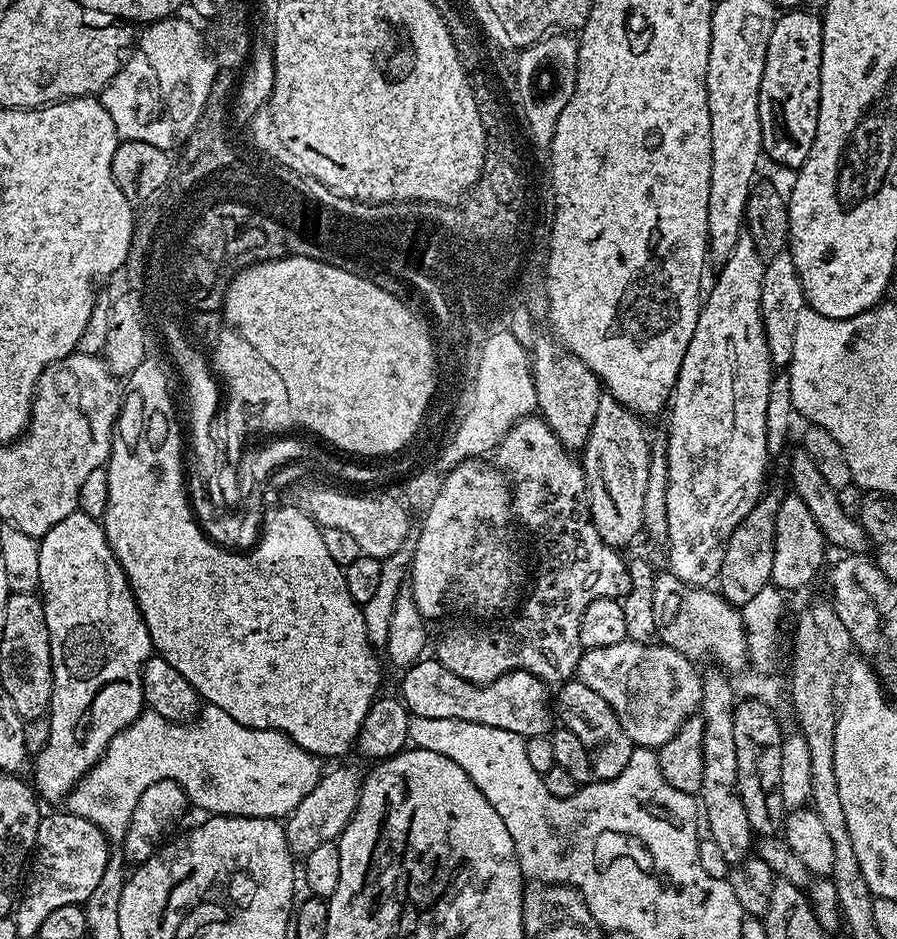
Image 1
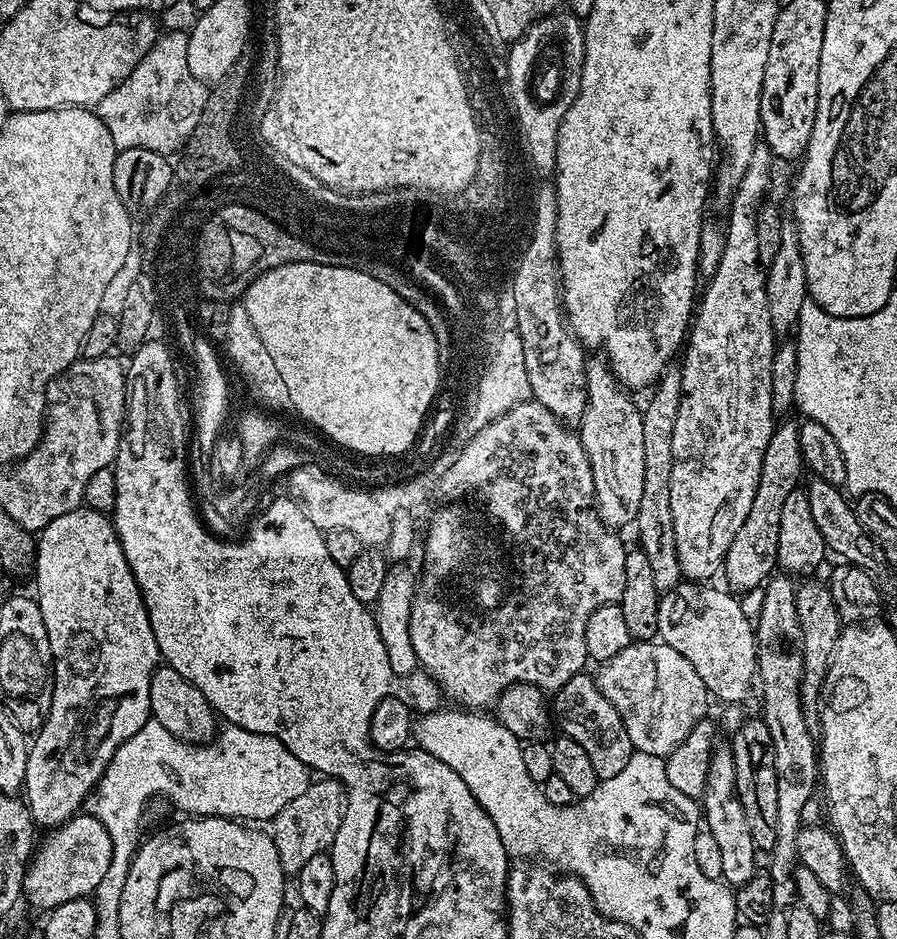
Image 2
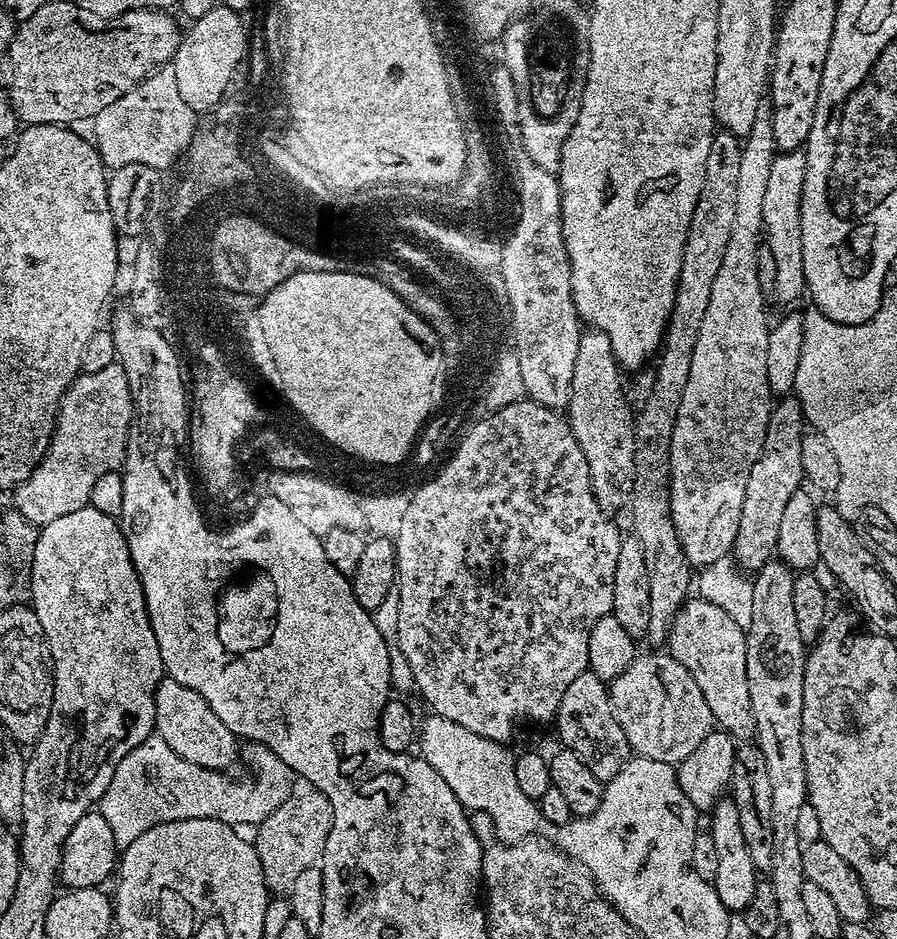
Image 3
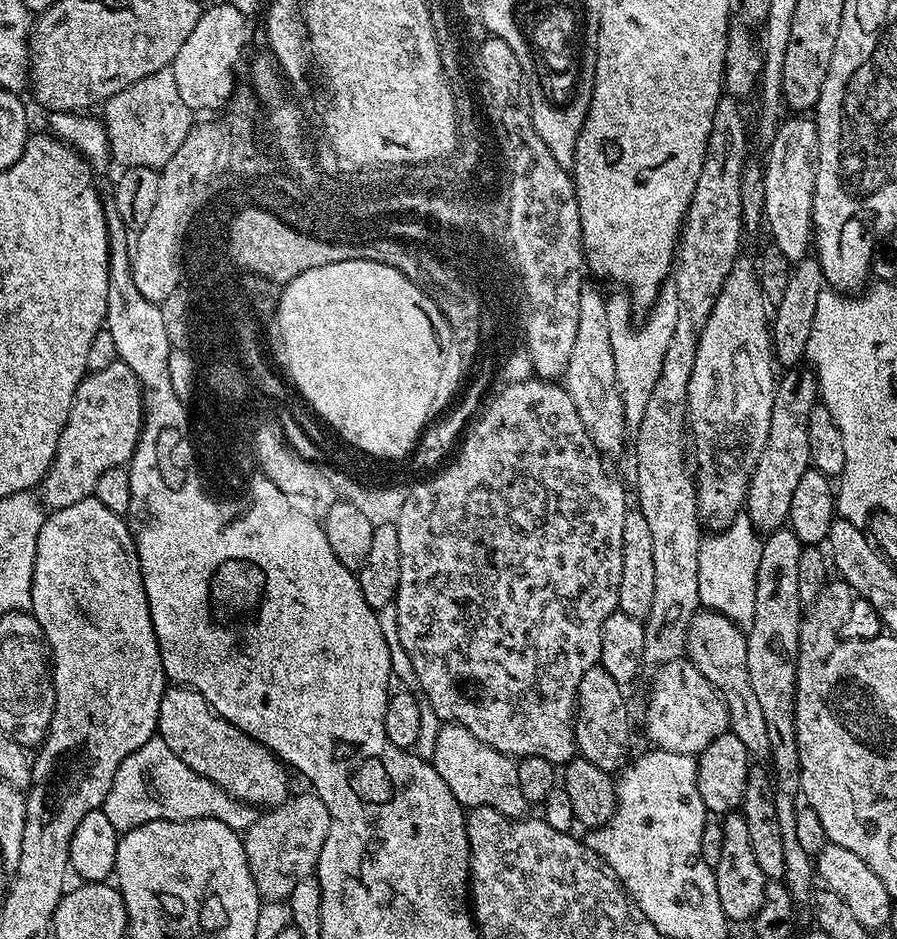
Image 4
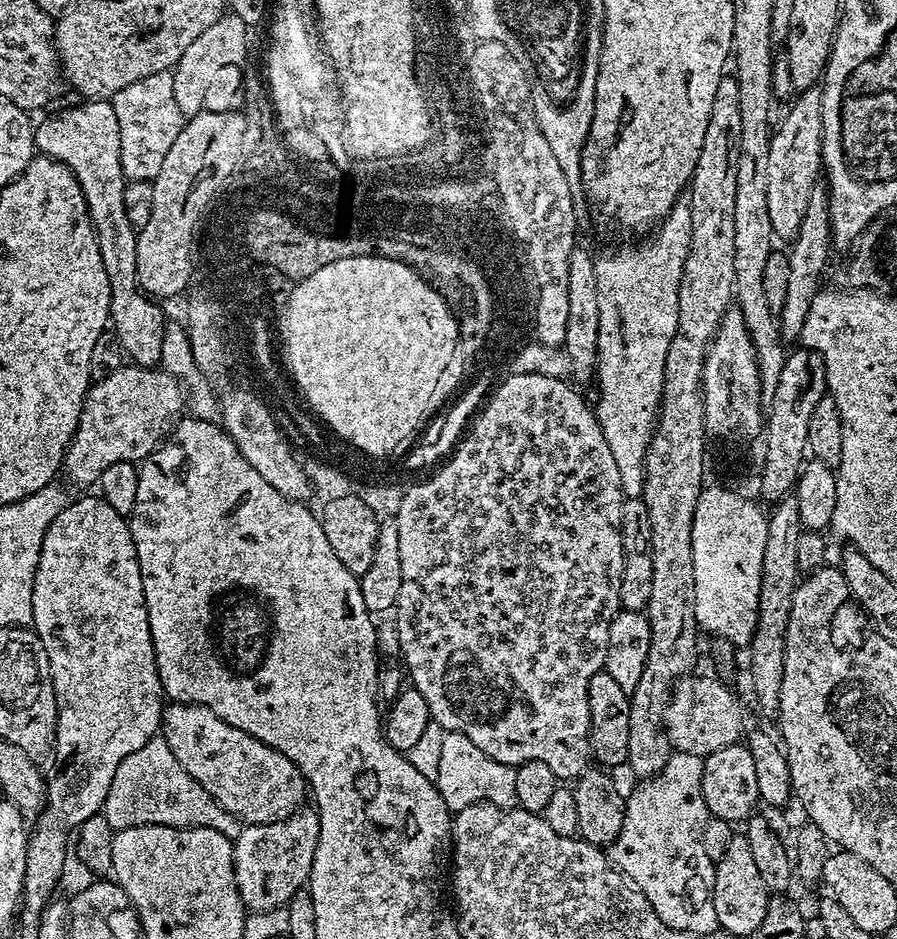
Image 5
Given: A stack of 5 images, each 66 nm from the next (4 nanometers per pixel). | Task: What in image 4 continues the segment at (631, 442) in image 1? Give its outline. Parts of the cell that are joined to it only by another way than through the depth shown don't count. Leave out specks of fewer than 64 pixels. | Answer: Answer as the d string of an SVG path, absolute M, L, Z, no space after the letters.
M581 283L578 294L578 330L574 334L574 347L570 362L562 377L562 386L578 410L578 418L590 434L594 446L605 457L611 458L615 452L624 448L624 431L629 431L629 424L624 417L624 407L614 374L614 352L610 346L610 326L606 318L608 305L605 293L600 293L594 285Z

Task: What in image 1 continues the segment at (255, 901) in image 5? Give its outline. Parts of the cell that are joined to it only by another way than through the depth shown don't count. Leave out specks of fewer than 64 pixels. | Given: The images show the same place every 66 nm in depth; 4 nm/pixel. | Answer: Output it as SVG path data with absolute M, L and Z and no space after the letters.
M336 768L333 772L325 771L320 781L298 802L296 809L286 817L284 833L293 857L303 858L310 854L317 846L333 843L343 832L350 821L354 810L358 806L360 789L362 787L361 773L352 768Z

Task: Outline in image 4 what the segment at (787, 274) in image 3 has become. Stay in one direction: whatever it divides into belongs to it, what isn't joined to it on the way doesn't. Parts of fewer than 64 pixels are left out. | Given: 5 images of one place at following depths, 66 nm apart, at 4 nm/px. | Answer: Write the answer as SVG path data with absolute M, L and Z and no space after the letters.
M792 114L781 123L772 144L767 145L768 164L764 170L764 224L772 235L774 248L790 262L805 259L813 243L812 234L812 190L816 177L814 157L816 155L816 121L804 114Z

